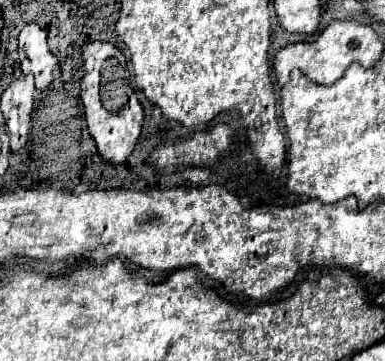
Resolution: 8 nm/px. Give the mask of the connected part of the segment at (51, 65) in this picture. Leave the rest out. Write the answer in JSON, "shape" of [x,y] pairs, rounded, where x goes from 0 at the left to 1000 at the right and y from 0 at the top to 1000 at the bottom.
{"shape":[[[75,61],[55,78],[44,116],[60,199],[91,211],[91,238],[101,249],[122,249],[132,227],[153,216],[153,166],[127,139],[122,89],[101,66]]]}

